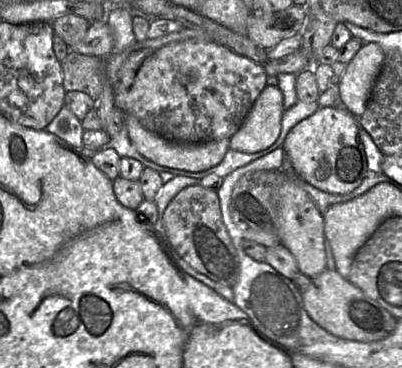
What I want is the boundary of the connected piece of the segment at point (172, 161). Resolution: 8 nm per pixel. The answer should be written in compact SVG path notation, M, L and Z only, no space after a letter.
M126 114L126 128L131 143L141 155L160 166L169 168L189 172L202 172L221 163L230 149L230 139L201 144L188 144L168 140L144 128L140 121L130 114Z

